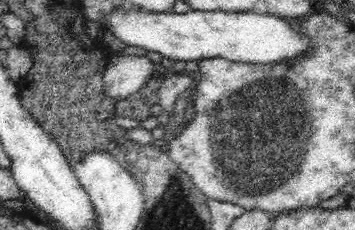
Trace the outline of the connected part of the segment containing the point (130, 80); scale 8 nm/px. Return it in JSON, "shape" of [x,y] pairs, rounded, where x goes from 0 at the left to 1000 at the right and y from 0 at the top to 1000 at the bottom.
{"shape":[[[315,235],[290,313],[296,417],[355,435],[428,335],[434,274],[411,243]]]}

